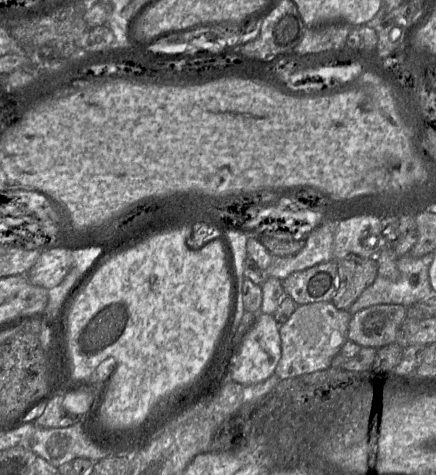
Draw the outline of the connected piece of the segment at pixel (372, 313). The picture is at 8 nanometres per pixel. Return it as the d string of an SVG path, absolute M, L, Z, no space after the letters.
M378 304L351 316L348 340L361 347L381 348L396 342L399 328L407 318L407 307L399 304Z

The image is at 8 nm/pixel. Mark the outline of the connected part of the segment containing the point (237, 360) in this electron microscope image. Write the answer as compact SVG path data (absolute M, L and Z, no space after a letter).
M258 313L254 325L244 335L237 353L232 358L228 380L252 385L266 380L274 373L281 359L280 326L273 315Z

